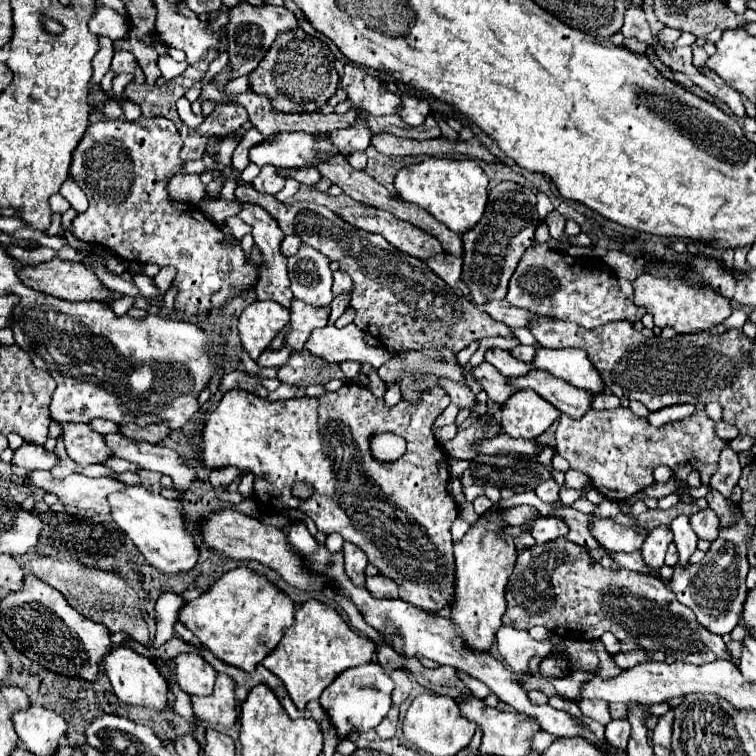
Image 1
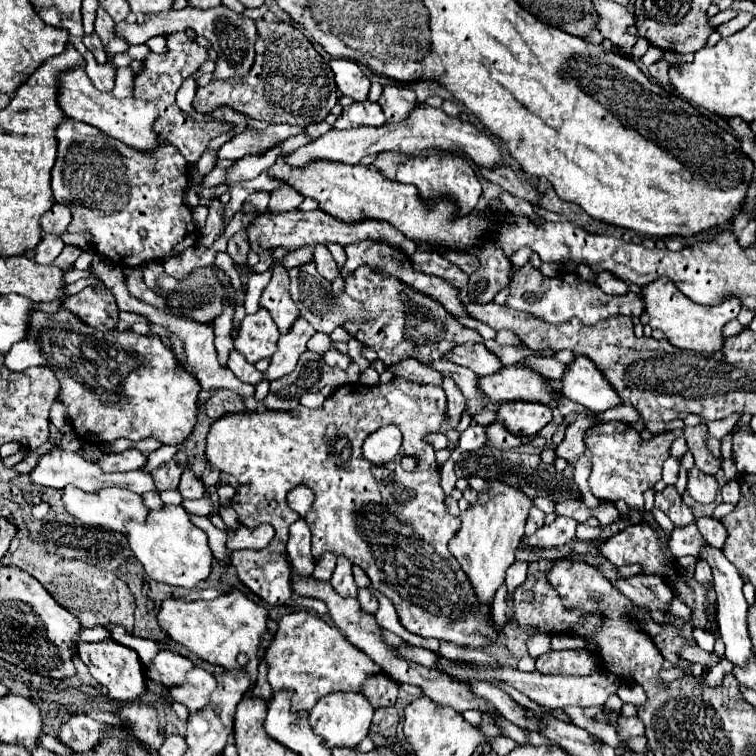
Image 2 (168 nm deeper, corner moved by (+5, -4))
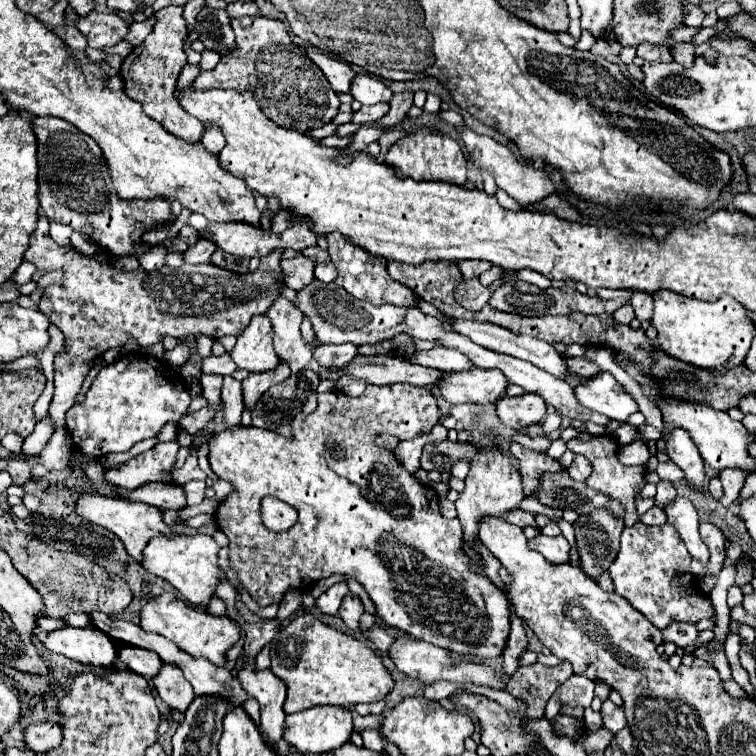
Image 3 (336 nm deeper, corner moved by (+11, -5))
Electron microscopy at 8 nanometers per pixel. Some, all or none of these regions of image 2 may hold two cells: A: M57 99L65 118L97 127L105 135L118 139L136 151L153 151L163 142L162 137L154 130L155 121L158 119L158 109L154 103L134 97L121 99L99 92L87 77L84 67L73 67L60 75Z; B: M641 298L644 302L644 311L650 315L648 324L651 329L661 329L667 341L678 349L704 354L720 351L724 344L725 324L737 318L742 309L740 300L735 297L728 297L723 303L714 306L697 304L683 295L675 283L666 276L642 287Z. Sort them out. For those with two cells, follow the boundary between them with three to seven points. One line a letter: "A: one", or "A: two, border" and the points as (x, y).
A: one
B: one

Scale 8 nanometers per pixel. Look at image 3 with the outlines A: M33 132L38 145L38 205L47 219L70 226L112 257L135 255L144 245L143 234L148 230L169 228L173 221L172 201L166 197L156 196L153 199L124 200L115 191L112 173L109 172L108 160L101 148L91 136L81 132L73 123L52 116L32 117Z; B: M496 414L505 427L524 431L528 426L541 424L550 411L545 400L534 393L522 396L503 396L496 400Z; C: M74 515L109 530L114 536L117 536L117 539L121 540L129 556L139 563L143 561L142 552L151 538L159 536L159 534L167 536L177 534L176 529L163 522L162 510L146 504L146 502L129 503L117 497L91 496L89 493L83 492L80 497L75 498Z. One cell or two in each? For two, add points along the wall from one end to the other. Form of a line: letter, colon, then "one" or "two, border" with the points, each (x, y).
A: one
B: one
C: one

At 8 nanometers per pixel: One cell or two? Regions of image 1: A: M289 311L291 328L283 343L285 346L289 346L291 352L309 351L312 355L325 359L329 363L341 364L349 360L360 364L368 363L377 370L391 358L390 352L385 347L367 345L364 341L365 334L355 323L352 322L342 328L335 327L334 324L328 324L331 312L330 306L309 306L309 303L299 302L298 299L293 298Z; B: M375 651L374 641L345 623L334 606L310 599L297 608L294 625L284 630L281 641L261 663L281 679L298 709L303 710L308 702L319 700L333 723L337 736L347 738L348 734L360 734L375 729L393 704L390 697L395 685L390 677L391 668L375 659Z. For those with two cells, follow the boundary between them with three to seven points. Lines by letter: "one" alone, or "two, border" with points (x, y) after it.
A: two, border (327, 324), (316, 328), (307, 337), (303, 344), (304, 349)
B: two, border (374, 659), (344, 669), (319, 695), (319, 699)

